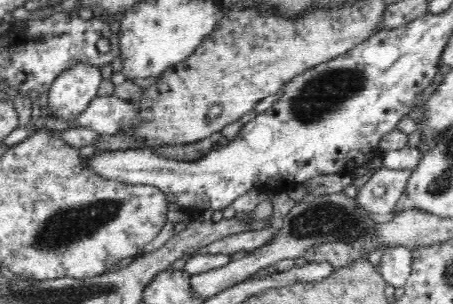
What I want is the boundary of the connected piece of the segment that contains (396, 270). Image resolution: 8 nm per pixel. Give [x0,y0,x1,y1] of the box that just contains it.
[376,246,413,288]

